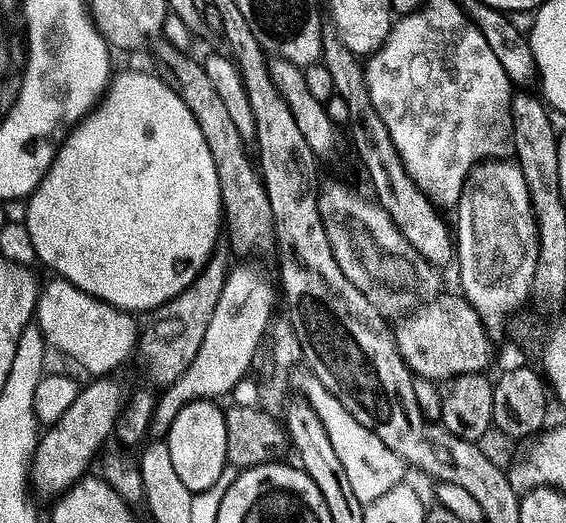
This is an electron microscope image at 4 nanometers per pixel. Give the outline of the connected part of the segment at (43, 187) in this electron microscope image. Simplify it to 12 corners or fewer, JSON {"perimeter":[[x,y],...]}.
{"perimeter":[[121,72],[23,223],[60,279],[148,314],[223,232],[203,130]]}

